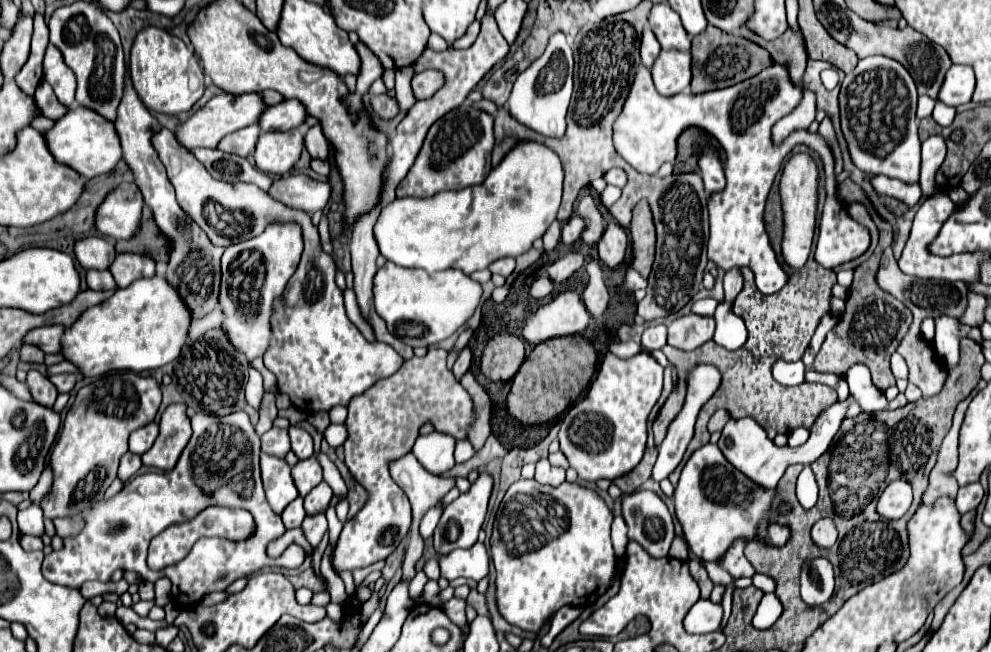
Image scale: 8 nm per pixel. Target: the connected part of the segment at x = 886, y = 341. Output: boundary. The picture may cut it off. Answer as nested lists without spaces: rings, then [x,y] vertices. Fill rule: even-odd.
[[[885,227],[883,237],[879,239],[879,245],[877,245],[875,253],[863,265],[859,265],[855,269],[855,279],[853,279],[853,285],[849,289],[845,315],[841,317],[839,327],[831,335],[827,335],[821,351],[817,353],[815,363],[813,363],[815,371],[831,371],[831,373],[837,373],[837,375],[845,375],[845,371],[853,363],[861,361],[871,369],[871,377],[873,377],[873,383],[875,383],[877,389],[885,391],[887,387],[895,385],[895,377],[889,369],[889,357],[897,349],[901,339],[905,337],[905,333],[907,333],[907,329],[913,321],[913,315],[907,307],[903,309],[903,303],[899,303],[889,293],[881,291],[881,287],[875,281],[883,249],[889,247],[891,243],[893,243],[893,227]]]

